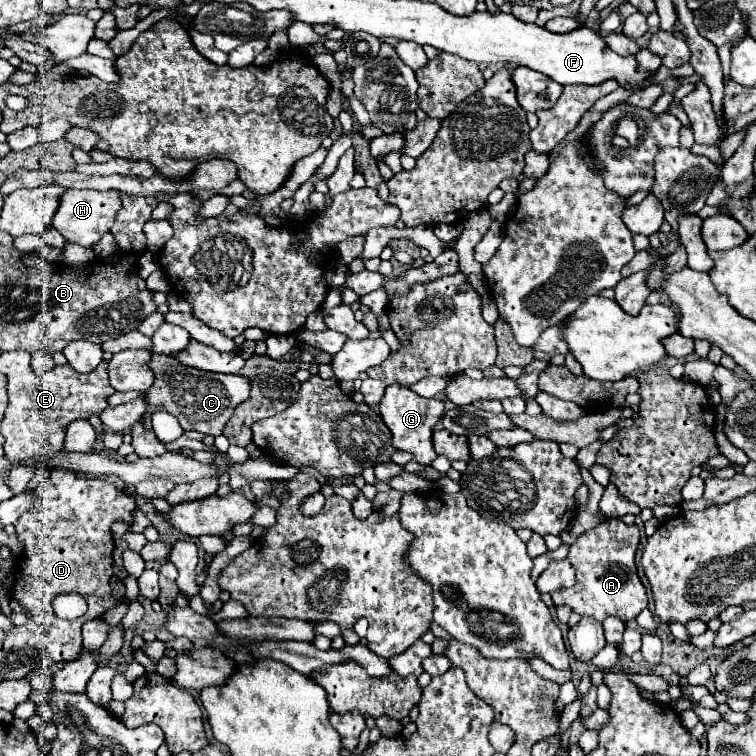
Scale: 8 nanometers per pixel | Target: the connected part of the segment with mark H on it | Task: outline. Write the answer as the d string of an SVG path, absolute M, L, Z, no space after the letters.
M67 188L65 194L59 196L59 208L55 212L53 226L65 236L67 242L91 248L105 232L111 230L111 226L115 222L115 214L119 208L121 208L121 194L119 192Z

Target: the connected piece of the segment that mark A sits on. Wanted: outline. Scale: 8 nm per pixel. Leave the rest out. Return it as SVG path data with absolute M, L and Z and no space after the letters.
M611 518L597 528L581 534L569 552L569 560L577 568L577 584L569 590L553 592L555 606L569 606L581 616L593 616L603 622L607 616L617 616L623 622L635 620L637 614L647 608L647 592L641 584L635 568L635 550L639 544L639 528Z

